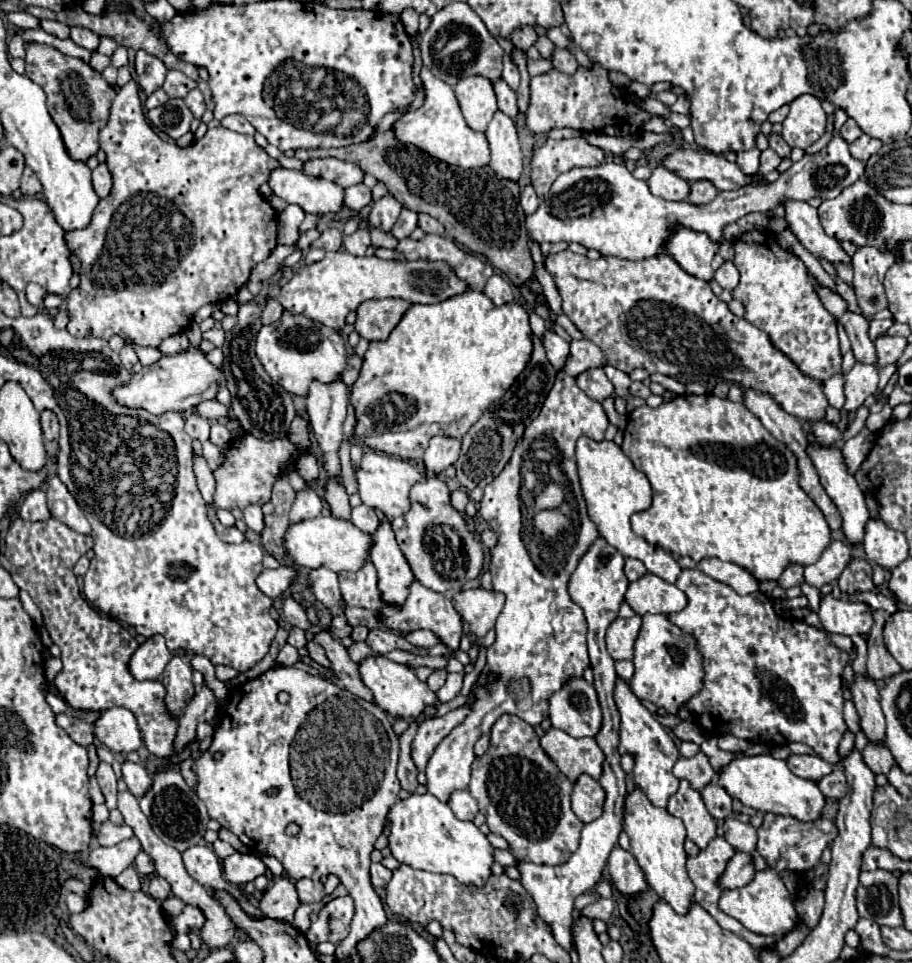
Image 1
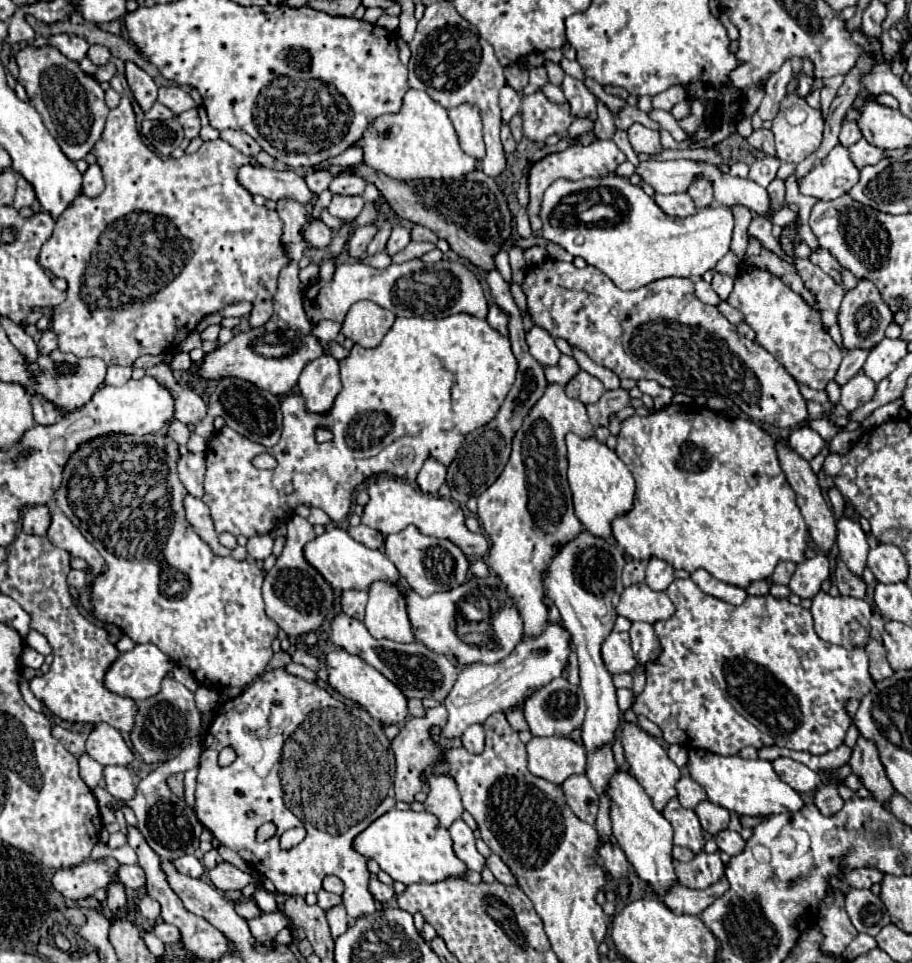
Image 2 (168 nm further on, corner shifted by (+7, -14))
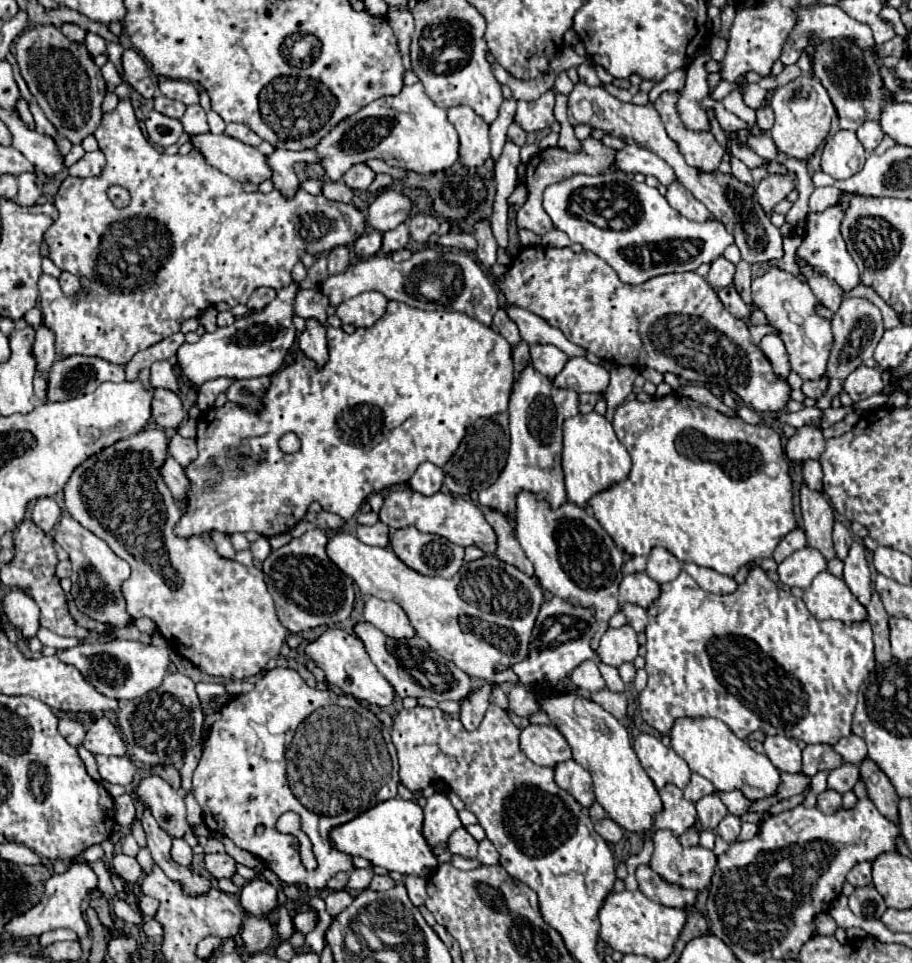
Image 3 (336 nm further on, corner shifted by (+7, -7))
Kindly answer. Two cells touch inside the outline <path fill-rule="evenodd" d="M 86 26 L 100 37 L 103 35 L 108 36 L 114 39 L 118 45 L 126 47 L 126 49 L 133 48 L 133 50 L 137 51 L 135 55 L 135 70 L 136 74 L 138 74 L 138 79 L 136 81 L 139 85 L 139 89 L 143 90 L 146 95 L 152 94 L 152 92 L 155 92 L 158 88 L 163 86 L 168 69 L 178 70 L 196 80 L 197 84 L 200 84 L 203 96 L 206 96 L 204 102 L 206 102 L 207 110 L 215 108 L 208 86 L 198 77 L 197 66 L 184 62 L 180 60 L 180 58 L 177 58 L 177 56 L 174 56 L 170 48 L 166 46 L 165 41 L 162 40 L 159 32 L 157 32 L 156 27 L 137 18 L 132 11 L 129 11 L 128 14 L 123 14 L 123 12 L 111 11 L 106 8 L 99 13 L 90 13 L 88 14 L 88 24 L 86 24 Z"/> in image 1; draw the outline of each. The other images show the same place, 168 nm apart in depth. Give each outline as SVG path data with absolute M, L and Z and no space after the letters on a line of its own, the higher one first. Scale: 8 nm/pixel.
M107 8L99 13L90 13L88 14L88 24L86 24L90 30L92 30L98 36L108 36L115 40L118 45L122 47L126 47L126 49L133 48L133 50L144 50L147 54L151 56L156 56L162 60L162 63L166 66L166 69L169 70L178 70L196 80L197 84L200 84L200 88L202 88L204 102L206 102L207 110L212 110L215 108L214 102L212 102L212 96L210 96L210 90L208 90L208 86L202 82L202 79L198 77L197 66L194 64L190 64L188 62L184 62L174 56L173 52L170 51L170 48L166 46L164 40L162 40L159 32L157 32L156 27L148 24L147 22L142 21L140 18L137 18L132 11L129 11L128 14L123 14L123 12L119 11L111 11L107 10Z
M138 50L135 56L135 70L138 74L137 84L146 95L150 95L163 86L168 69L162 60L147 54L144 50Z

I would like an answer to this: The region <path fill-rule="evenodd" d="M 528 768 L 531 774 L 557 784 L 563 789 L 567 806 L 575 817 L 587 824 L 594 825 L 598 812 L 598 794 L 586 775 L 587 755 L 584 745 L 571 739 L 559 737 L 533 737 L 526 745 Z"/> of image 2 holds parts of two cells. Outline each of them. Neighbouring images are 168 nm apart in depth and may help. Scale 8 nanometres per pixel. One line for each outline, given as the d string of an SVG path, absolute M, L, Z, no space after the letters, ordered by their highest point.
M533 737L526 745L531 774L552 784L563 784L570 776L586 774L584 745L559 737Z
M578 774L567 778L563 784L567 806L571 808L575 817L587 824L594 825L598 812L598 794L587 779L586 774Z

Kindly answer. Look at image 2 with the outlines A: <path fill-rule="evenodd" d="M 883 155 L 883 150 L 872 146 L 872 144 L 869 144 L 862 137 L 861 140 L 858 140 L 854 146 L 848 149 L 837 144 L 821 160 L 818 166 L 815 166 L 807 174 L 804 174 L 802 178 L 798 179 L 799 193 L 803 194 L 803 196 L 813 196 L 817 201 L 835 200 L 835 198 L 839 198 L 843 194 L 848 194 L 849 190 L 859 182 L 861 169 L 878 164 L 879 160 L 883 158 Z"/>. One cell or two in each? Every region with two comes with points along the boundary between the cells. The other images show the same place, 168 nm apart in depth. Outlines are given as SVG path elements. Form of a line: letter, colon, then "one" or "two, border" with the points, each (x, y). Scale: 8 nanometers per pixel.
A: two, border (848, 149), (848, 157), (859, 171)

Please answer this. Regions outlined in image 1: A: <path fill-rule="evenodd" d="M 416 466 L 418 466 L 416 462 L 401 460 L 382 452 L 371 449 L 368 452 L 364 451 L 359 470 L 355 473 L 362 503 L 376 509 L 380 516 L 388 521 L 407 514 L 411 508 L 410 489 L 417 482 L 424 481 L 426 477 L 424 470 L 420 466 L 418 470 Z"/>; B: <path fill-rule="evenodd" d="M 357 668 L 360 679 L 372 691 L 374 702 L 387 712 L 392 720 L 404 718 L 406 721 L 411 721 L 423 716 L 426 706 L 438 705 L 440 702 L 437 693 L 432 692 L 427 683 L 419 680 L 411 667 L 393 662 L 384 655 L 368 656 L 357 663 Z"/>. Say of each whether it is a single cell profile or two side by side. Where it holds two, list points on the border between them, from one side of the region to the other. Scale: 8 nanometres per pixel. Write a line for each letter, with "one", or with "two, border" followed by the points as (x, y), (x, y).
A: one
B: one

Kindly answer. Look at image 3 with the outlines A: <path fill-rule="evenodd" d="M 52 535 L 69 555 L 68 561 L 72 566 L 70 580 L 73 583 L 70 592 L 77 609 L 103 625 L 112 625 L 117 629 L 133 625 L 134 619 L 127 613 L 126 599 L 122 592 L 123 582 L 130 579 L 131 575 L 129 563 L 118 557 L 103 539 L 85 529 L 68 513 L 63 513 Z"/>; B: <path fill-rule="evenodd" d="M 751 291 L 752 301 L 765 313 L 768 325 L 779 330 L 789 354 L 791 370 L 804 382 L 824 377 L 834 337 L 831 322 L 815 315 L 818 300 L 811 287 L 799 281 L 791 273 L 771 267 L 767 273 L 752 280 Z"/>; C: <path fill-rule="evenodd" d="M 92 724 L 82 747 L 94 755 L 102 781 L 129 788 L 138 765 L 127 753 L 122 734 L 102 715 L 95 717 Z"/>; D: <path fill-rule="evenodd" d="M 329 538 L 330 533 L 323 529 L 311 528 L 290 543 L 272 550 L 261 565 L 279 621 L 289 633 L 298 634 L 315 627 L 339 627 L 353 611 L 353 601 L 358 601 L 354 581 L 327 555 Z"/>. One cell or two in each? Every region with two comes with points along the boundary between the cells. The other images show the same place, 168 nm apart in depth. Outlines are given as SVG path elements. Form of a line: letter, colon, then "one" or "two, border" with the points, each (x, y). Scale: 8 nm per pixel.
A: one
B: one
C: two, border (127, 753), (121, 755), (94, 755)
D: one

